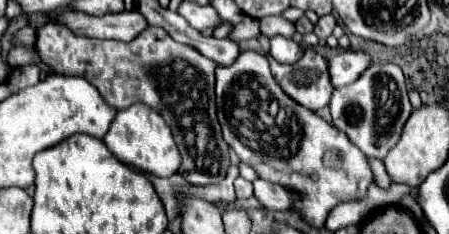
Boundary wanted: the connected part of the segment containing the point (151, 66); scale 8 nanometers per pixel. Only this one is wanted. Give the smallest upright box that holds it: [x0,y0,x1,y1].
[37,23,229,185]

